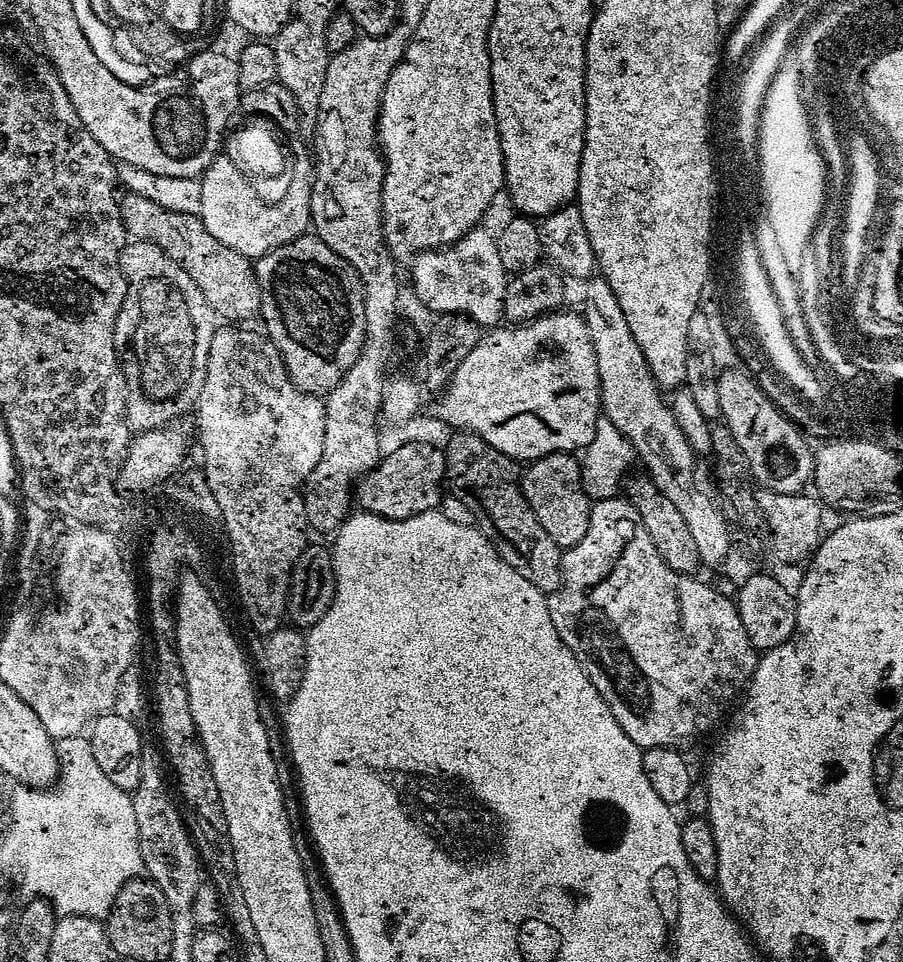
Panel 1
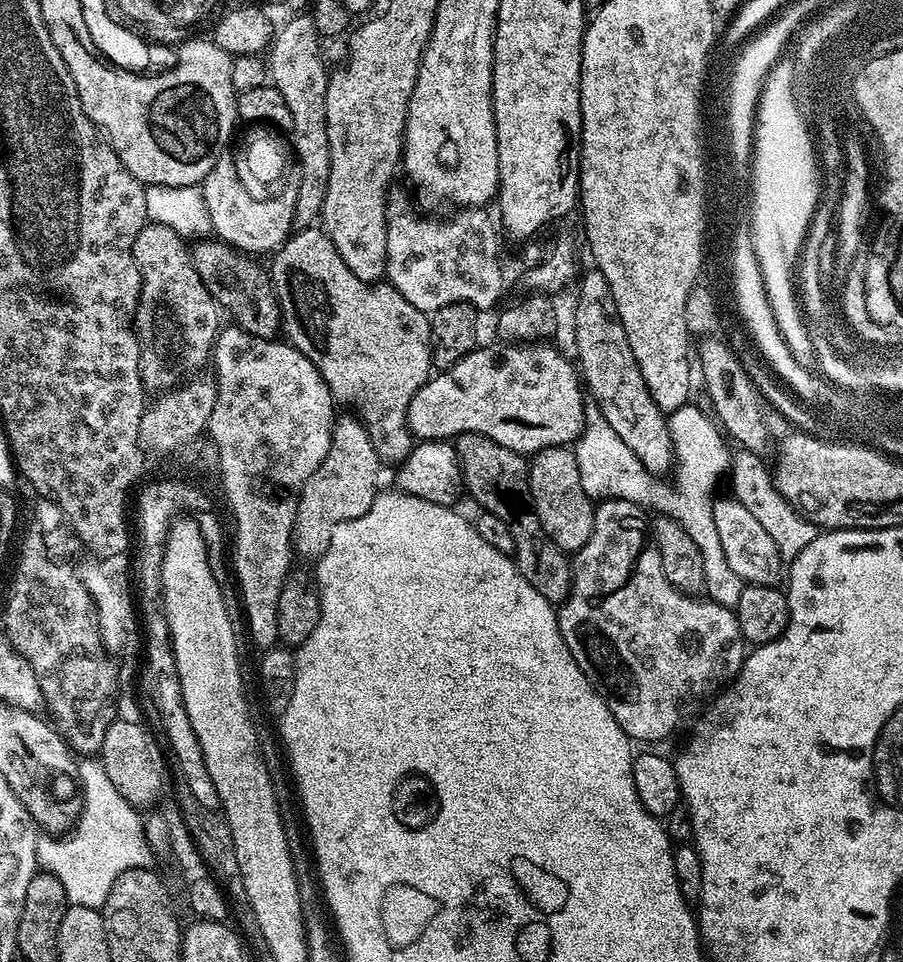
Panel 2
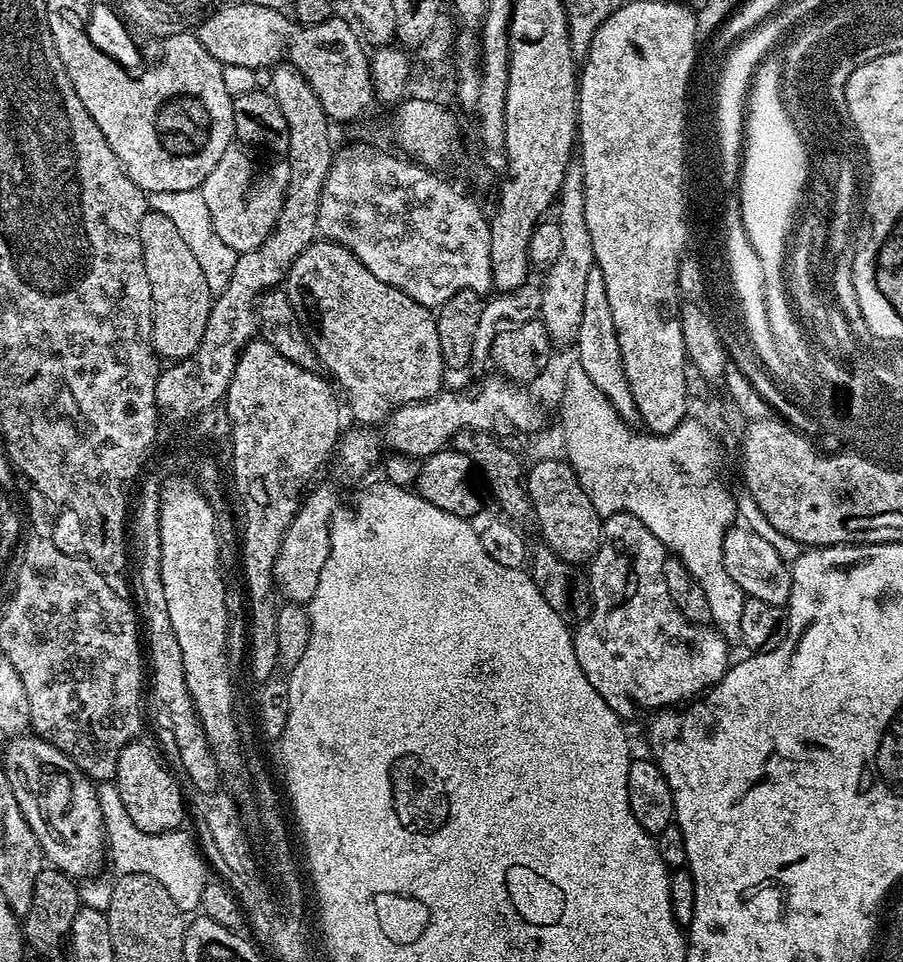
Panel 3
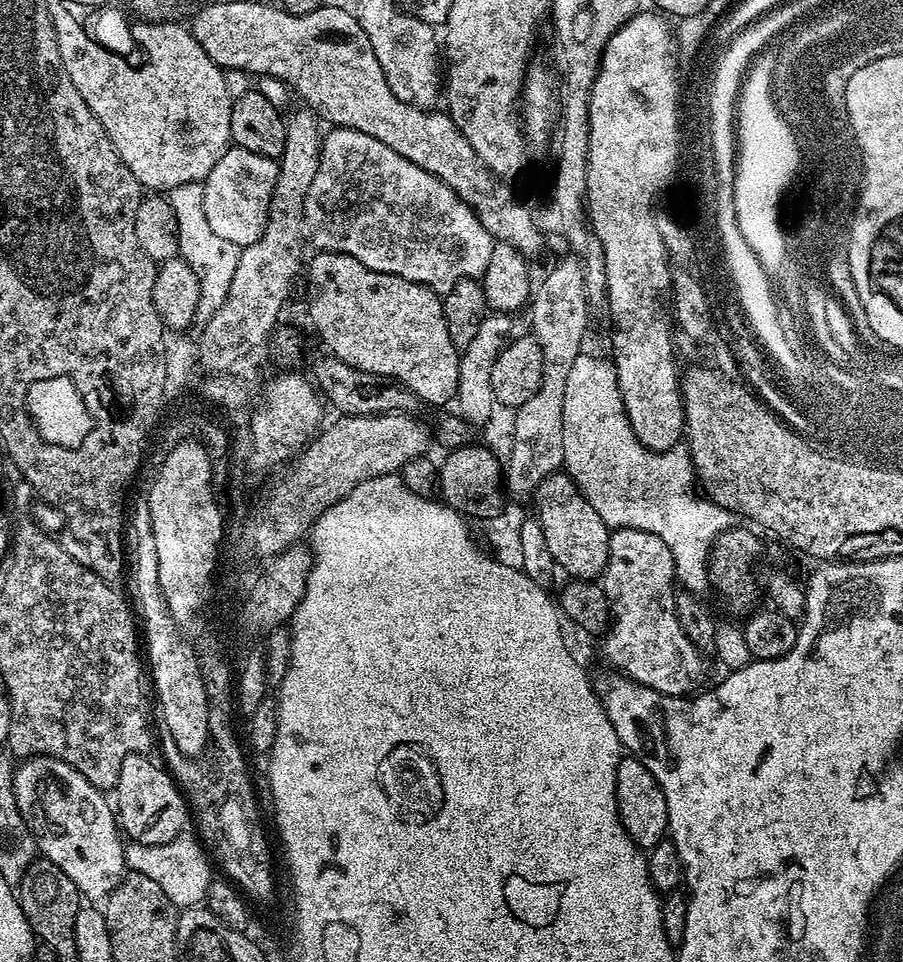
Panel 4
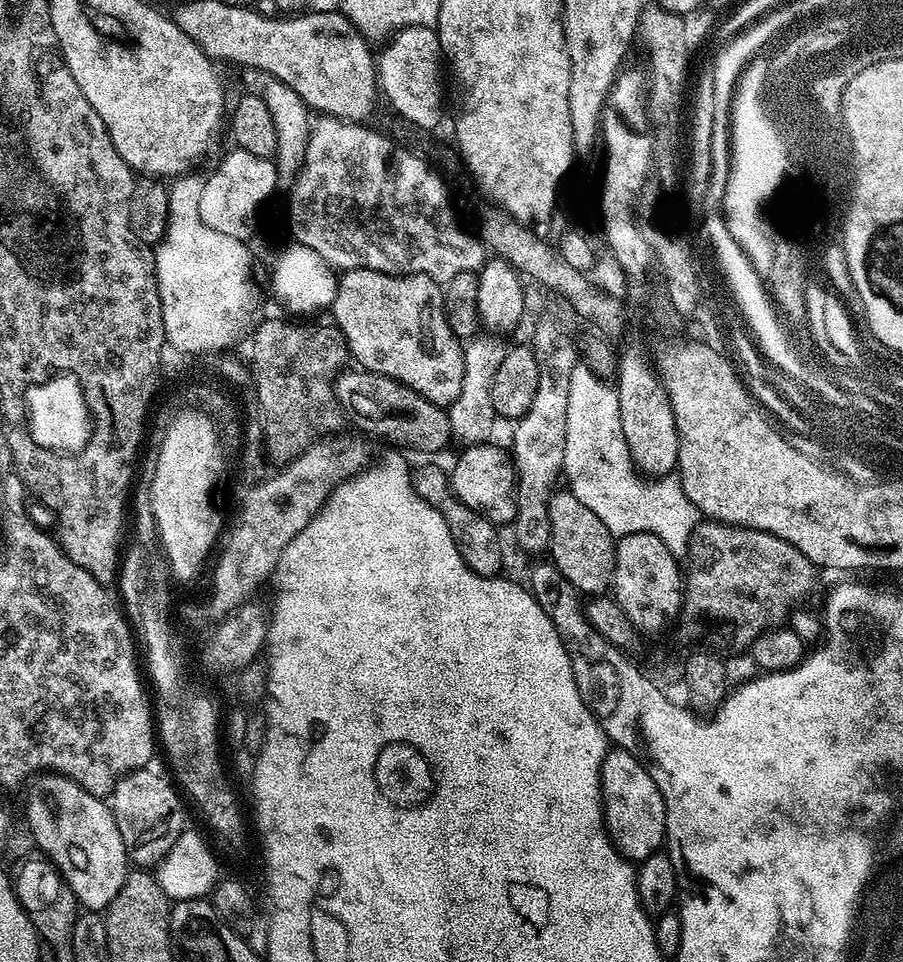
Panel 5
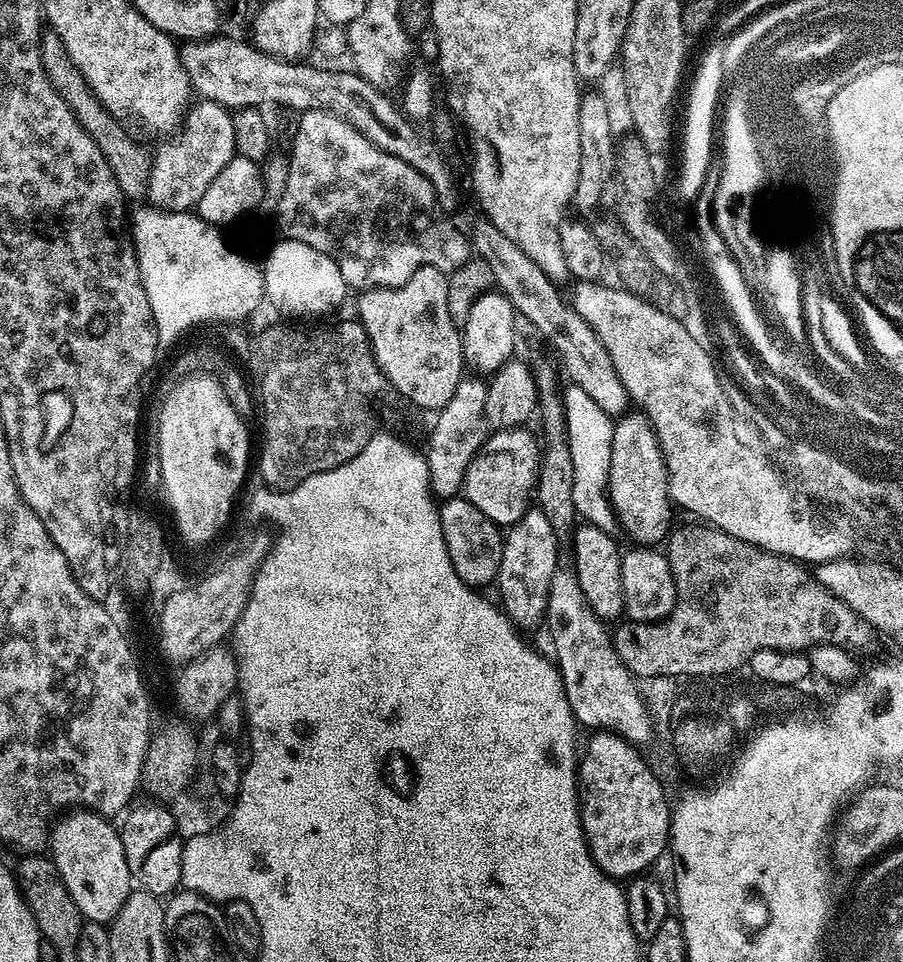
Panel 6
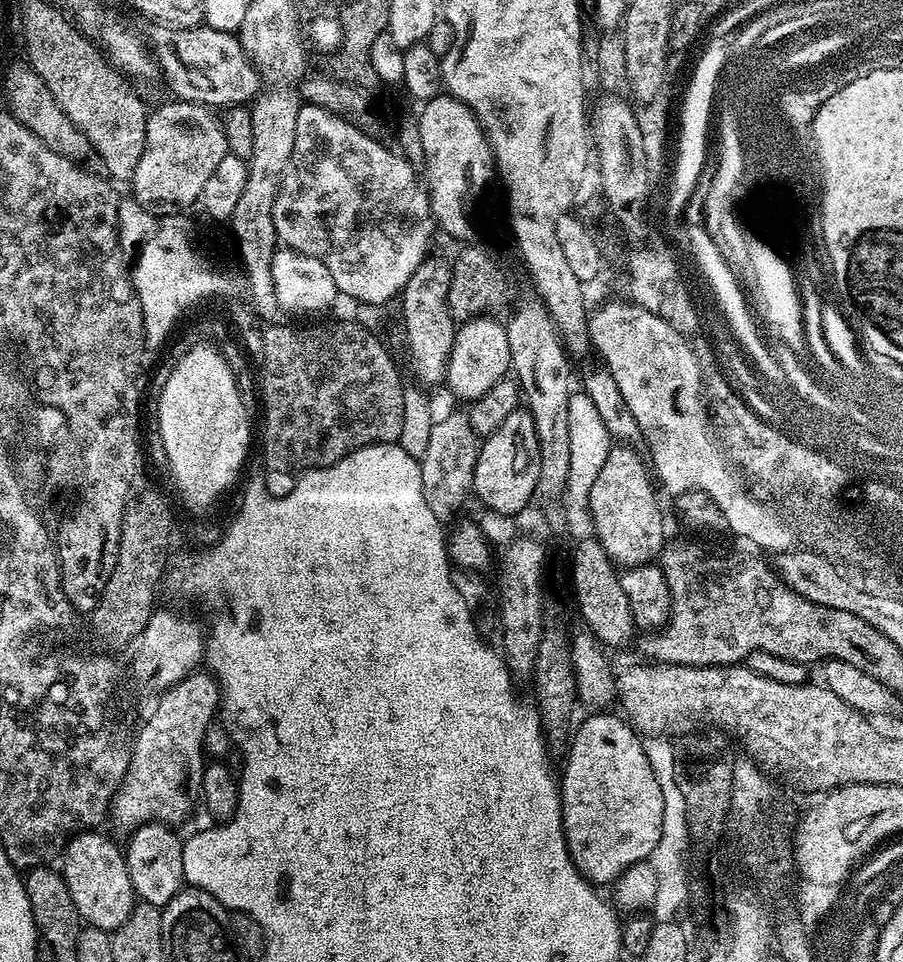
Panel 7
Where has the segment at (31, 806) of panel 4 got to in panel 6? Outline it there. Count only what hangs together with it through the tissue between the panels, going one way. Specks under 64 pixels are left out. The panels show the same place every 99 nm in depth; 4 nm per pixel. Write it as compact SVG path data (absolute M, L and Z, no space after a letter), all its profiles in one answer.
M72 810L69 816L53 823L50 828L50 858L60 872L62 882L74 898L85 921L107 925L122 910L122 902L134 890L134 881L117 825L99 812Z

